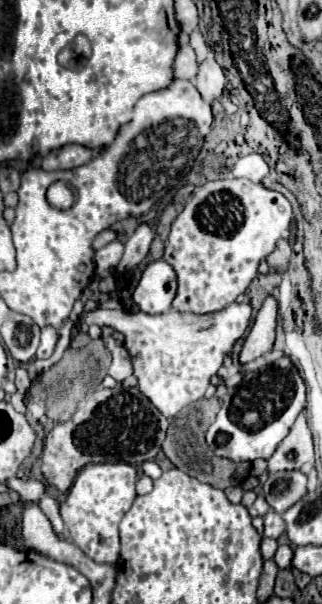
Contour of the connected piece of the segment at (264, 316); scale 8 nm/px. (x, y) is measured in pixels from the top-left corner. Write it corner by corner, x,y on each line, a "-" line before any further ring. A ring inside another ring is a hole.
268,296
256,314
250,334
244,340
244,346
238,358
240,364
248,364
254,358
272,350
274,338
276,338
276,320
278,320
278,302
274,296

